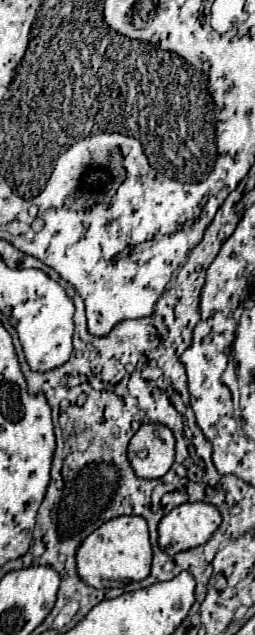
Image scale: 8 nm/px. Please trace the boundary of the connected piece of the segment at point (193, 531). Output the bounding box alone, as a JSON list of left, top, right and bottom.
[160,503,222,555]

